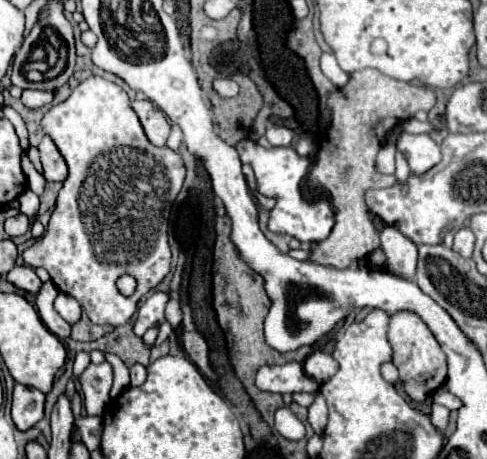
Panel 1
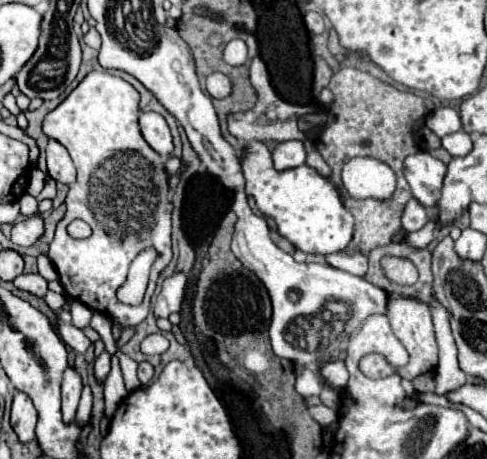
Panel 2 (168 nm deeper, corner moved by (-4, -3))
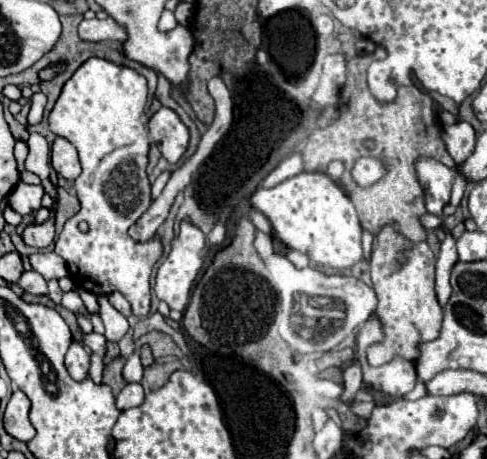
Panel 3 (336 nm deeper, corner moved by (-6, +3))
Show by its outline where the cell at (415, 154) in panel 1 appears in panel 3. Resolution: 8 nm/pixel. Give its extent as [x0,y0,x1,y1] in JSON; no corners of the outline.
[414,158,454,216]

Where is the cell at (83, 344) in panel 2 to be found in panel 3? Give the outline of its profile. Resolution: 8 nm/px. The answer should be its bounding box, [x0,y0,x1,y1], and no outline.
[82,332,106,356]

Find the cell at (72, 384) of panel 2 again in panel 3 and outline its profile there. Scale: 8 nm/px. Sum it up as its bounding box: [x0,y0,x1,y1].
[66,342,90,382]

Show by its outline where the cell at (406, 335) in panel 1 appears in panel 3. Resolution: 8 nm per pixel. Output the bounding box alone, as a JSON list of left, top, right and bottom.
[366,226,442,366]

